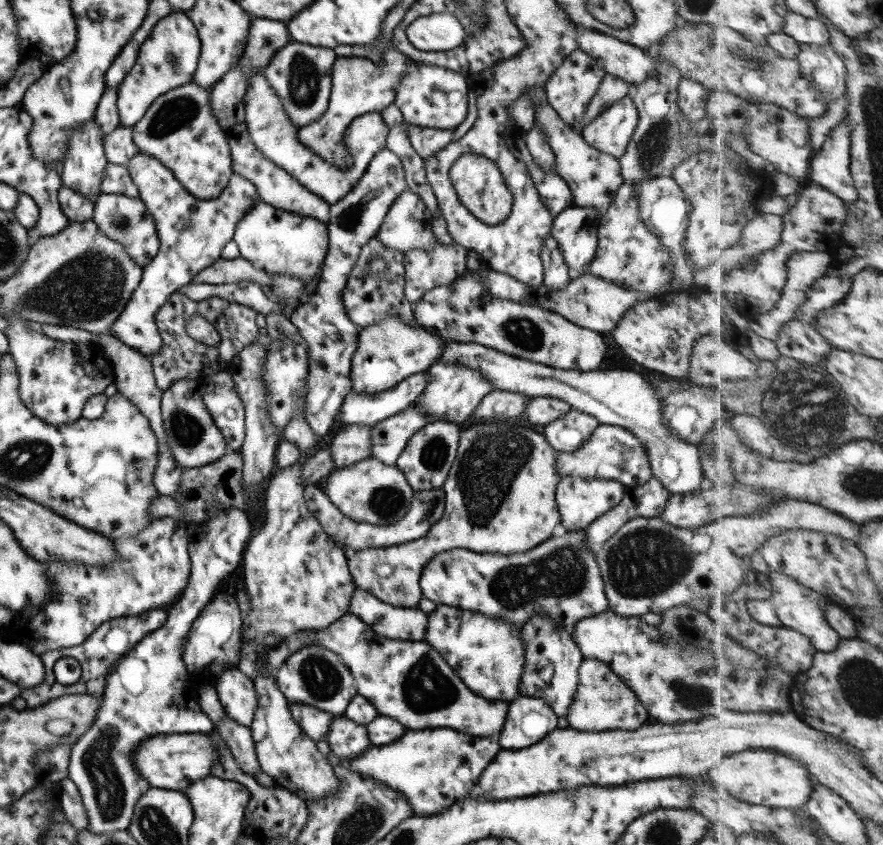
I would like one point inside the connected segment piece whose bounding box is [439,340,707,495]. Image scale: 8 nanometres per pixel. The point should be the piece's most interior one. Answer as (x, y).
(625, 399)

